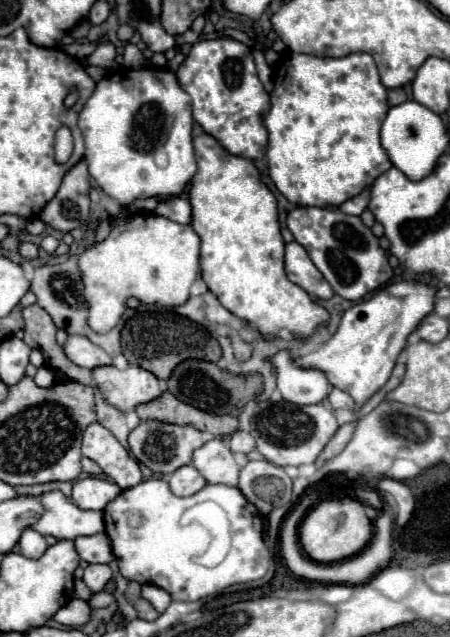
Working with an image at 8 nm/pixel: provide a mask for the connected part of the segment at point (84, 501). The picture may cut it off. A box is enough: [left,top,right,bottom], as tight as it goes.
[72,476,120,510]

